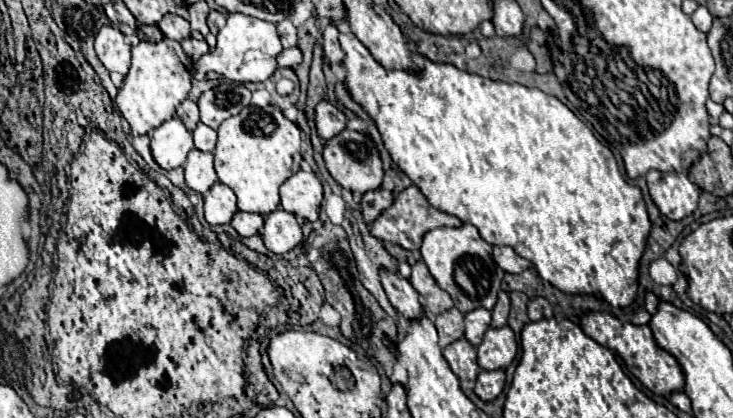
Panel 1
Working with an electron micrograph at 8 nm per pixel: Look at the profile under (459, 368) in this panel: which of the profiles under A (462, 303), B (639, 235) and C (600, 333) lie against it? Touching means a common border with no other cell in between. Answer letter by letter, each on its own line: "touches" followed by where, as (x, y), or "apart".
A: apart
B: apart
C: apart

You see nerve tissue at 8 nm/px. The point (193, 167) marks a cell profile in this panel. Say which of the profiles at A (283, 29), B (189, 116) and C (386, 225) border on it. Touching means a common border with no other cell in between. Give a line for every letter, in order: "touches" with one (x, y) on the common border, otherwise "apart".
A: apart
B: apart
C: apart

